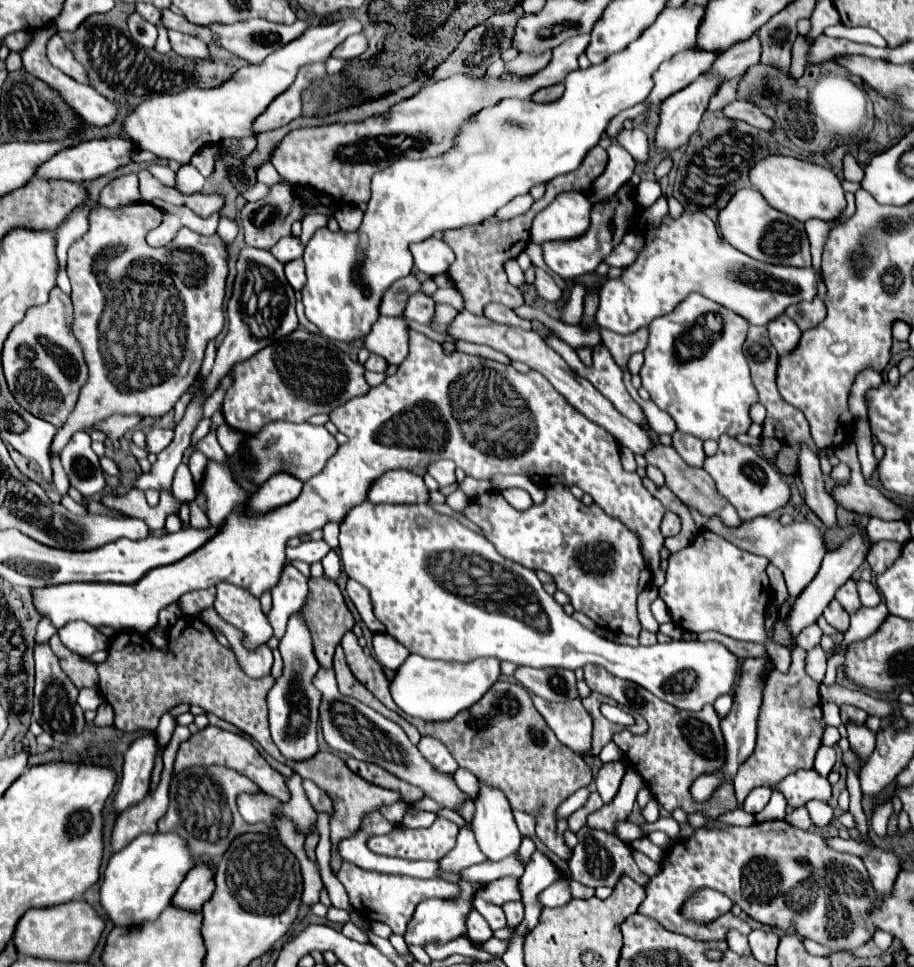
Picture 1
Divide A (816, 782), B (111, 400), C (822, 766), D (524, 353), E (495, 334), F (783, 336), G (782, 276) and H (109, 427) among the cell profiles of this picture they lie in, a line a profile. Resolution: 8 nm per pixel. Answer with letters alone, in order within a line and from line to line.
A
B
C
D E
F
G
H

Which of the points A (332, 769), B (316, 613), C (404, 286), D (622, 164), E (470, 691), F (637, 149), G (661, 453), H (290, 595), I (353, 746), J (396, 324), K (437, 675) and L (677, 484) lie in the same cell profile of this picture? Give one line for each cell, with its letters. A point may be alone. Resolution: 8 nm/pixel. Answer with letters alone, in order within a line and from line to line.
A
B
C
D
E K
F
G L
H
I
J

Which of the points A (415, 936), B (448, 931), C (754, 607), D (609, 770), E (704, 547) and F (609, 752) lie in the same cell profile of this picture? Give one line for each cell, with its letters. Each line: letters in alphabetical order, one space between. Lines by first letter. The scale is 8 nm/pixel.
A B
C E
D
F

